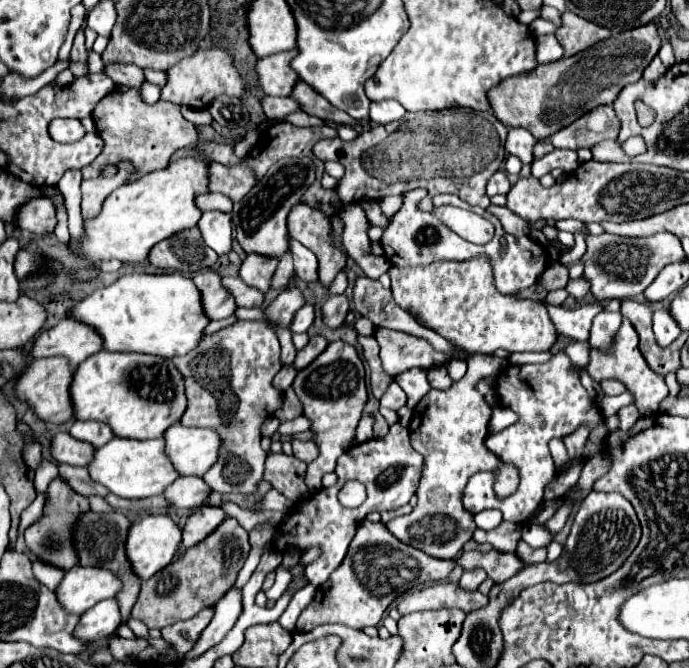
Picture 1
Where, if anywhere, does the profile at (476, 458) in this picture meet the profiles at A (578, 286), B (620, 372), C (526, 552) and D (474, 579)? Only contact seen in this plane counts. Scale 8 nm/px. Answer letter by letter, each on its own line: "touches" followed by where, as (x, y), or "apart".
A: apart
B: apart
C: apart
D: apart

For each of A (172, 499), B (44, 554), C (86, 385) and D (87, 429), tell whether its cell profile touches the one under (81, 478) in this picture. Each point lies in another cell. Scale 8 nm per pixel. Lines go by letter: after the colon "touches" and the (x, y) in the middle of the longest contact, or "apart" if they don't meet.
A: apart
B: touches (71, 487)
C: apart
D: apart

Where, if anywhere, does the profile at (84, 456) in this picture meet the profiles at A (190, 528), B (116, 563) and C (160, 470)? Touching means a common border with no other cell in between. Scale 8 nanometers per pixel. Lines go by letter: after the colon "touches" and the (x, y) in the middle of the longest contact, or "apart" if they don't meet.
A: apart
B: apart
C: touches (92, 458)

